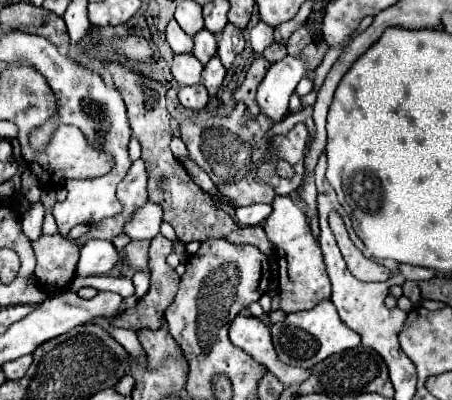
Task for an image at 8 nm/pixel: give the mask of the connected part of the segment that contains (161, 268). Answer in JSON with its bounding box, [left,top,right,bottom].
[111,234,179,332]

